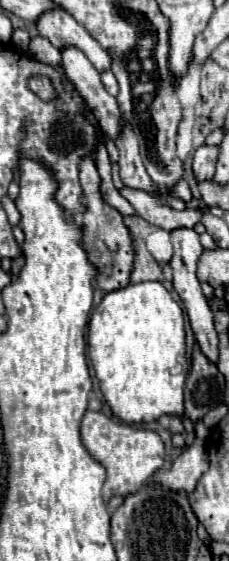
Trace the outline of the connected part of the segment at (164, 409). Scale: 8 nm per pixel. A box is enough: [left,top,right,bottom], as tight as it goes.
[88,283,194,433]

